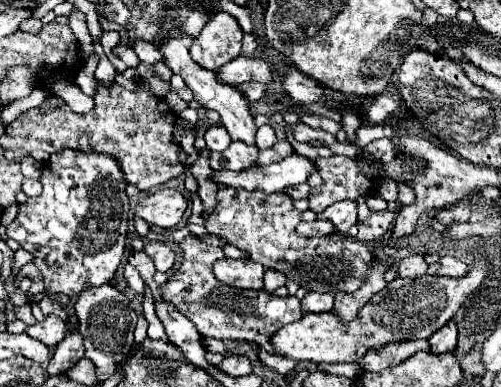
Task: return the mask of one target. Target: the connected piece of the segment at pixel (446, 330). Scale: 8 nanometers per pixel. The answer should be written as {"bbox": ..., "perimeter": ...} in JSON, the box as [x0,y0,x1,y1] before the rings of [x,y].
{"bbox":[430,322,458,354],"perimeter":[[[448,322],[442,330],[430,336],[430,346],[434,354],[444,354],[444,352],[454,352],[456,342],[458,342],[458,328],[454,322]]]}

